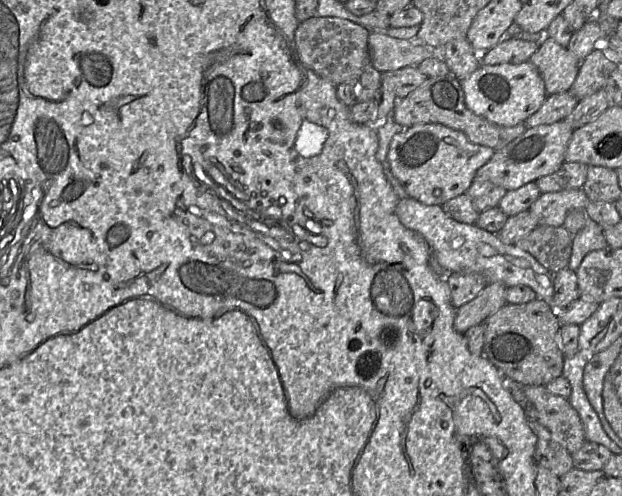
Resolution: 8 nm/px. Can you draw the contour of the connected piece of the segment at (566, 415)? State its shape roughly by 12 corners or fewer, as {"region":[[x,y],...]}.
{"region":[[523,387],[544,426],[570,454],[586,442],[570,401]]}

